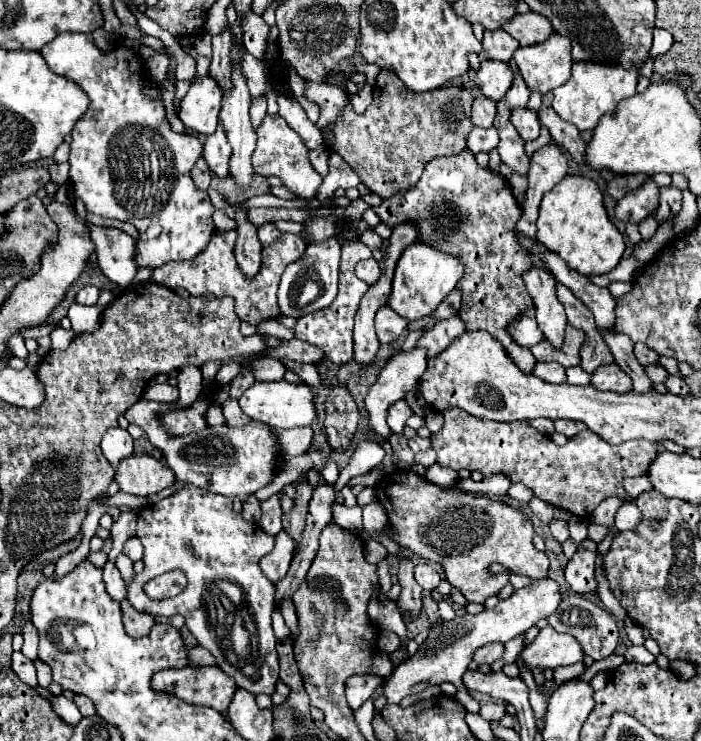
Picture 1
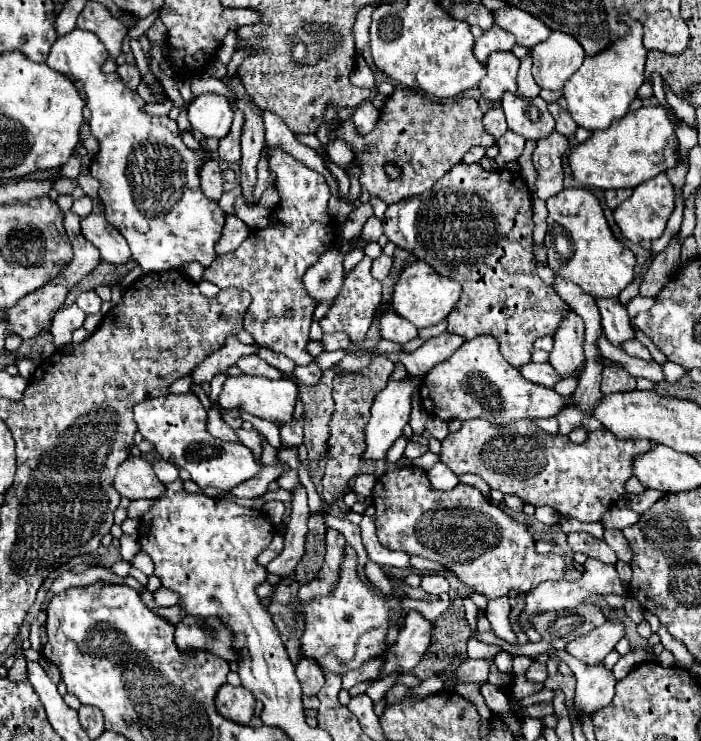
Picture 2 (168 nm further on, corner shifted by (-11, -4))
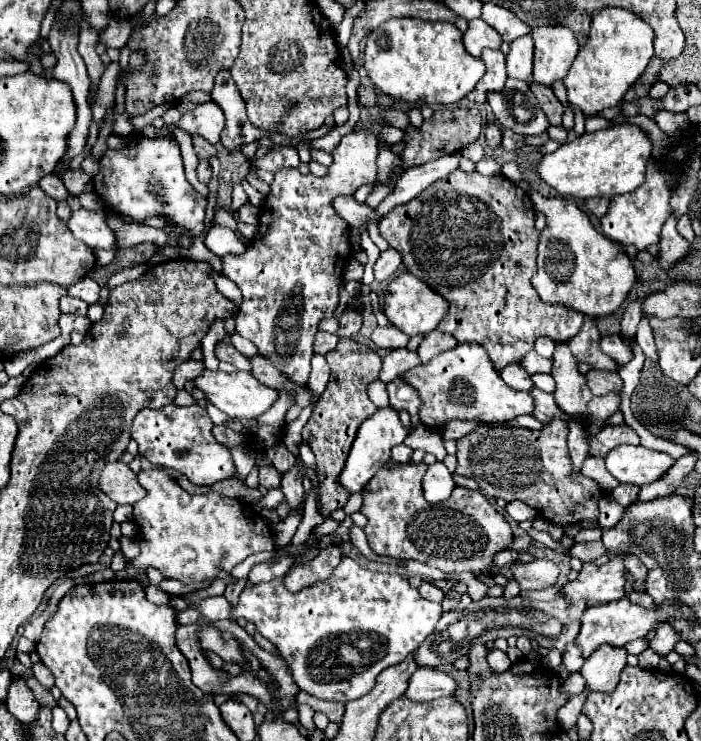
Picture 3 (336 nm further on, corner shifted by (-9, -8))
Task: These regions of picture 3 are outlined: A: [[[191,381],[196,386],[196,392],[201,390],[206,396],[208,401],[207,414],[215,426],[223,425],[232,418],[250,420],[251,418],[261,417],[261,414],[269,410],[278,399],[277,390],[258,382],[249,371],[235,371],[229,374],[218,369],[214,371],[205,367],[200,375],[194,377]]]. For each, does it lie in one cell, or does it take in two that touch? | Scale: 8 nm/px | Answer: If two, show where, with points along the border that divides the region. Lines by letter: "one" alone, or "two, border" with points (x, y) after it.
A: two, border (208, 402), (211, 402), (231, 418)

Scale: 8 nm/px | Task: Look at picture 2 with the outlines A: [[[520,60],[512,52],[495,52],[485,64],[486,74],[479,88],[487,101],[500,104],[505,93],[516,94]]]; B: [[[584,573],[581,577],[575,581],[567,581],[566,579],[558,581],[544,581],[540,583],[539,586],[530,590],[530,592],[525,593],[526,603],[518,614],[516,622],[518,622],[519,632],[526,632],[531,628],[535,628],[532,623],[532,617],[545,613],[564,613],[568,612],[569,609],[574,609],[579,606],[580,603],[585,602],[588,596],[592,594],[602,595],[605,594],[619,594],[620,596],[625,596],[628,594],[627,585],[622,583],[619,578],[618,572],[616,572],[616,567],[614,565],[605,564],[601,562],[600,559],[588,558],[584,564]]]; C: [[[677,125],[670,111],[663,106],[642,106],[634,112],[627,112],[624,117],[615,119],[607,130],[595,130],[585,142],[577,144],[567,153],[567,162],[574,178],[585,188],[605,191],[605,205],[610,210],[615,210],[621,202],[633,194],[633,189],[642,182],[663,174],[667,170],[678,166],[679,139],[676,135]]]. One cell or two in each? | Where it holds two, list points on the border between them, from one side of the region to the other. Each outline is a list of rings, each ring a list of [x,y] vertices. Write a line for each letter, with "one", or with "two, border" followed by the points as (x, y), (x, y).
A: one
B: one
C: two, border (632, 189), (630, 187), (609, 188), (605, 191)

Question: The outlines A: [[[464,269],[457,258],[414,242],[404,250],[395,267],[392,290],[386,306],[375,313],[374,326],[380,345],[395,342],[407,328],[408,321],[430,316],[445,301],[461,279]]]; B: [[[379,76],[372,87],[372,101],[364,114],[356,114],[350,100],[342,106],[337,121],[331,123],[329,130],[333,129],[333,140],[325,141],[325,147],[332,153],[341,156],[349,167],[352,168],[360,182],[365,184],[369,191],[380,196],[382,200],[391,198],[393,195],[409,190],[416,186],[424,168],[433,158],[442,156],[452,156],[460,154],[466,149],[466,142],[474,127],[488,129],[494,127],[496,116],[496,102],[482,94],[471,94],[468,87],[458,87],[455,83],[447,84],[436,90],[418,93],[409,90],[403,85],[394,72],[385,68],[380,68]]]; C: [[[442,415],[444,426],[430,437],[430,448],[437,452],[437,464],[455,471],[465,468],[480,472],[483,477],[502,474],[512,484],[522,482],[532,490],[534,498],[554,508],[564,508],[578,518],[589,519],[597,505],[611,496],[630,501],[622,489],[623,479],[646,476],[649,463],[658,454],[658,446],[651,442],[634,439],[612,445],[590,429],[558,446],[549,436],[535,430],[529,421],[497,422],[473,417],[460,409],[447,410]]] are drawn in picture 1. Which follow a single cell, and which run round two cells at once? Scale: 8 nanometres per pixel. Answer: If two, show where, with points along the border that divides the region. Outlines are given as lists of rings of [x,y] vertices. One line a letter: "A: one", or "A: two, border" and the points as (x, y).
A: two, border (387, 305), (397, 313), (407, 321)
B: two, border (475, 94), (470, 109), (470, 121), (473, 127)
C: one

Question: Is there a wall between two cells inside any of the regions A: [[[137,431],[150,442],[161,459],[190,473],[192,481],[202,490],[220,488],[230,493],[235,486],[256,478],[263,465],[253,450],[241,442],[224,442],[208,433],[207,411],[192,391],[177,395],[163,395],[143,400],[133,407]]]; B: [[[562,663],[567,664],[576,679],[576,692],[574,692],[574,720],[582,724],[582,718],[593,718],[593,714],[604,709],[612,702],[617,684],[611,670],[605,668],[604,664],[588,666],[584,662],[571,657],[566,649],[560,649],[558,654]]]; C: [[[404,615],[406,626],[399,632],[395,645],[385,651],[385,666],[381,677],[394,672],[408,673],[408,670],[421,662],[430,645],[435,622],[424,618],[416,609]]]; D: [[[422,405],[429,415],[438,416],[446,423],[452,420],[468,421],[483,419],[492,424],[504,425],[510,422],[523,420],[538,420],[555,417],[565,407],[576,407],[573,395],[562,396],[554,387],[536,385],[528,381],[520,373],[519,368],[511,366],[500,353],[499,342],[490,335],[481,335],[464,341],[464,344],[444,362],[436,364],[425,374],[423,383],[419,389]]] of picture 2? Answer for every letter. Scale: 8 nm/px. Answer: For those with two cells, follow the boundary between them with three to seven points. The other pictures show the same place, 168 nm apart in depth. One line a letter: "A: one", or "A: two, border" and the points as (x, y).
A: one
B: one
C: one
D: one

